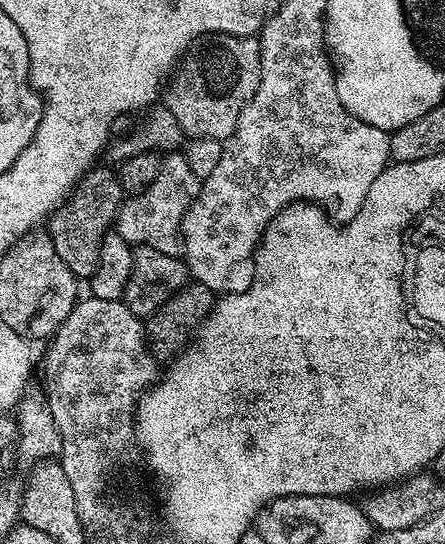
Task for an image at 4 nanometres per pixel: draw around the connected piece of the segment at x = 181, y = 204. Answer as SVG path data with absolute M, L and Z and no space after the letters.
M173 151L161 160L160 170L154 183L140 193L125 196L116 213L114 231L122 235L128 244L135 247L145 245L154 247L154 251L163 251L166 255L180 257L182 253L182 238L180 228L186 211L192 206L192 200L199 193L201 178L190 171L190 163L186 163L183 152Z

